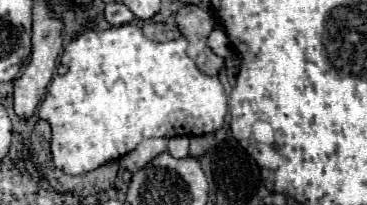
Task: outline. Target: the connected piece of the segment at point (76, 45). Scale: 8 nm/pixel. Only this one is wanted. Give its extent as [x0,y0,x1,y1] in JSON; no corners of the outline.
[39,23,227,175]

